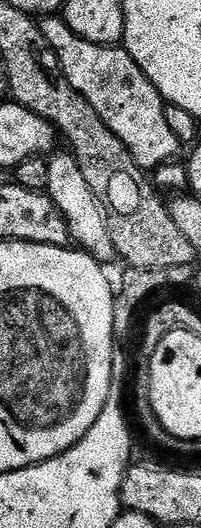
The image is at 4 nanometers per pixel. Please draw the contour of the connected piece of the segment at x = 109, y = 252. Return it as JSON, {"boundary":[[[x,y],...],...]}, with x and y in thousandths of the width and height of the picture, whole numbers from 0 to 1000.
{"boundary":[[[269,288],[239,299],[244,322],[234,324],[234,364],[249,377],[313,400],[313,415],[333,415],[348,451],[418,477],[448,479],[473,492],[537,498],[557,489],[587,485],[572,468],[557,464],[552,443],[537,438],[522,402],[493,392],[493,377],[473,377],[473,362],[413,339],[413,324],[393,324],[393,309],[368,301],[358,288]]]}

